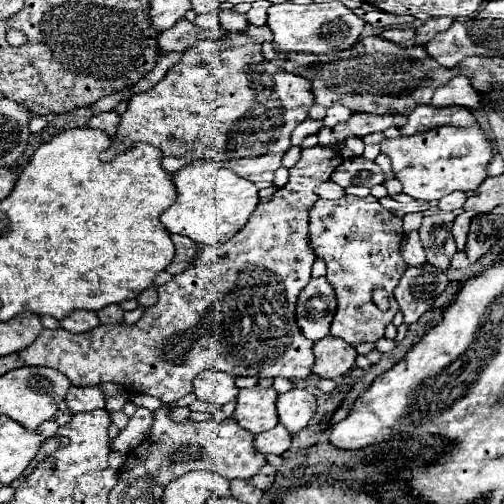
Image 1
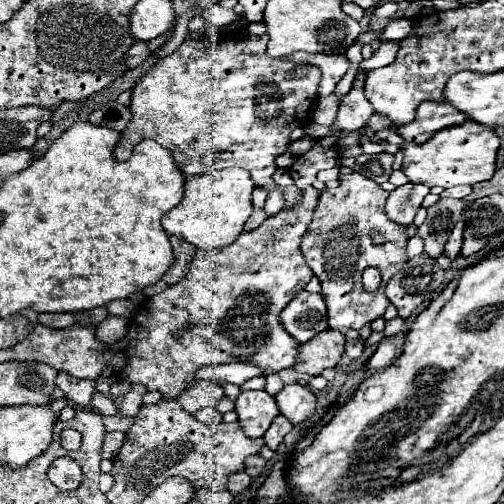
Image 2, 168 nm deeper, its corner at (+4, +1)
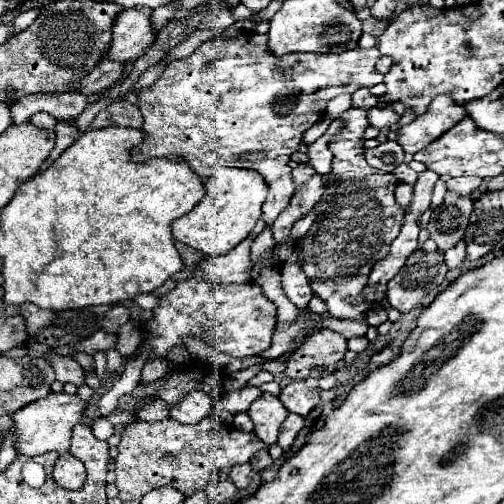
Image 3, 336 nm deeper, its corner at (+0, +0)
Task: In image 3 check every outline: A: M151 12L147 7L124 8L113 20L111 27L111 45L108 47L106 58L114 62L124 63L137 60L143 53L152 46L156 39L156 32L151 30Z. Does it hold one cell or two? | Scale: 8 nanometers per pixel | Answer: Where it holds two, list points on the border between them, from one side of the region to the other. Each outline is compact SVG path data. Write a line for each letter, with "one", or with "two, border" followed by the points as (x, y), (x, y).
A: one

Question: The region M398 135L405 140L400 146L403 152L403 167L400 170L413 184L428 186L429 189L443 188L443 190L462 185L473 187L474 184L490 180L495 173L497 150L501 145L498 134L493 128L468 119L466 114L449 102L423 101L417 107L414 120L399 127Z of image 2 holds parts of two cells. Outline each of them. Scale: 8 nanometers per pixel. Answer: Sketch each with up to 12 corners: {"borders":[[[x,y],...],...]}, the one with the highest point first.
{"borders":[[[423,101],[399,127],[404,143],[424,144],[468,116],[449,102]],[[468,119],[403,143],[409,182],[451,189],[490,180],[501,139]]]}

